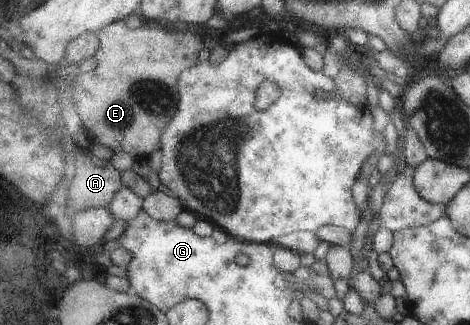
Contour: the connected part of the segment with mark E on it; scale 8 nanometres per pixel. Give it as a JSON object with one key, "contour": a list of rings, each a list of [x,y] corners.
{"contour":[[[123,19],[99,29],[97,34],[100,40],[100,49],[96,52],[97,68],[77,76],[77,82],[72,86],[73,100],[93,142],[104,144],[114,151],[125,151],[135,160],[141,158],[145,162],[151,152],[162,148],[162,134],[179,106],[178,78],[200,62],[197,56],[205,46],[203,38],[186,30],[166,30],[149,24],[131,29],[127,28]]]}

